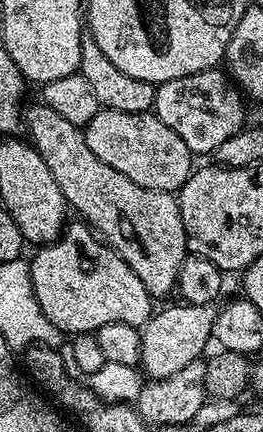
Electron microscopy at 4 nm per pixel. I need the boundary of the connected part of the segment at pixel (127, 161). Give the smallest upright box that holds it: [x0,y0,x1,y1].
[83,108,193,193]

